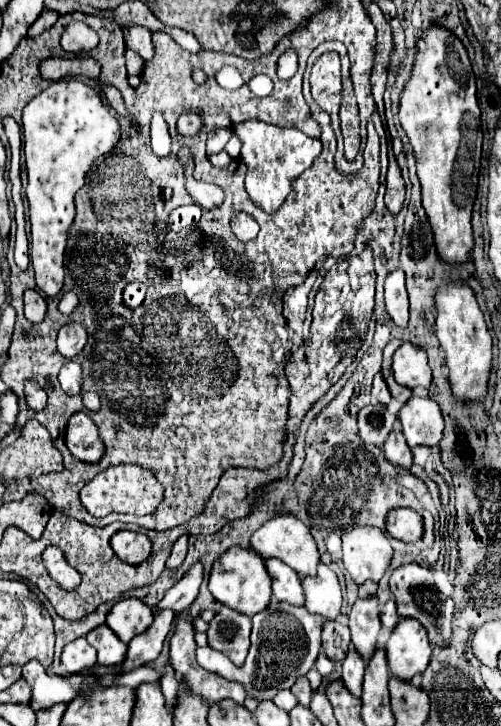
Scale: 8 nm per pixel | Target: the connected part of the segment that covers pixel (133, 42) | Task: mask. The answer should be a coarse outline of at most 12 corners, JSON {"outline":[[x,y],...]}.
{"outline":[[140,25],[124,27],[124,39],[144,61],[154,57],[152,33]]}

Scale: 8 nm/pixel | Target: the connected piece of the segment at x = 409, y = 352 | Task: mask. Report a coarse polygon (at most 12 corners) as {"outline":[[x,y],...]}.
{"outline":[[410,341],[396,349],[394,379],[410,389],[430,387],[426,351]]}

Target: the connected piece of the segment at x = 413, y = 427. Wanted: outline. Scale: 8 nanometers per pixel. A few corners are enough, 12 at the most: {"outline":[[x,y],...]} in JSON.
{"outline":[[410,397],[400,409],[410,447],[440,443],[444,421],[430,397]]}

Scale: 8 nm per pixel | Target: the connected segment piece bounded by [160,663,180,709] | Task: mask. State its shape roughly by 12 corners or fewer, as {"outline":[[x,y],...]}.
{"outline":[[168,663],[160,677],[160,687],[168,709],[176,697],[180,683],[174,679],[174,669]]}

